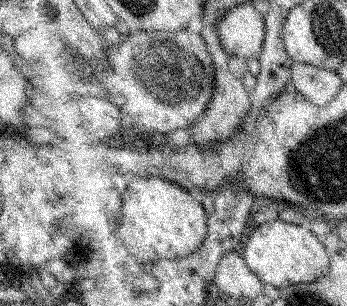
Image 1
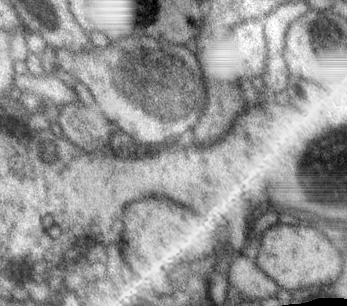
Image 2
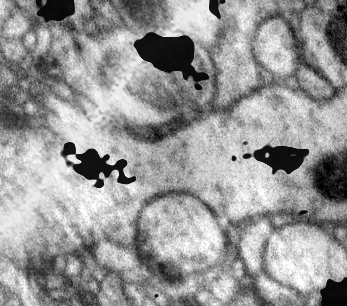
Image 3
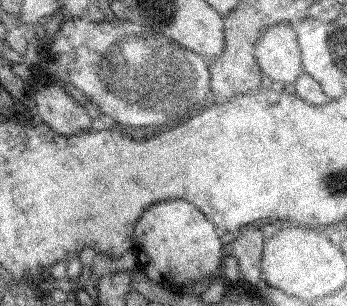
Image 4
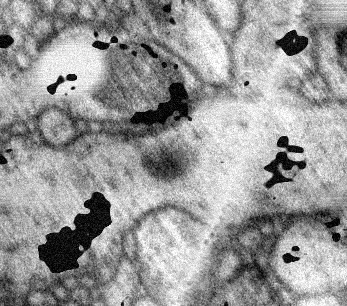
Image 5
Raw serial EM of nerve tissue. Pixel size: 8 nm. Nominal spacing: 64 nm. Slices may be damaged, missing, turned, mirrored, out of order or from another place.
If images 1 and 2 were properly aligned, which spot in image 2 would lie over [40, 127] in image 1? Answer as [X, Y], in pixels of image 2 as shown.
[31, 125]

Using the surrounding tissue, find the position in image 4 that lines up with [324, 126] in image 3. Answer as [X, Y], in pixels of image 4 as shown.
[319, 131]

